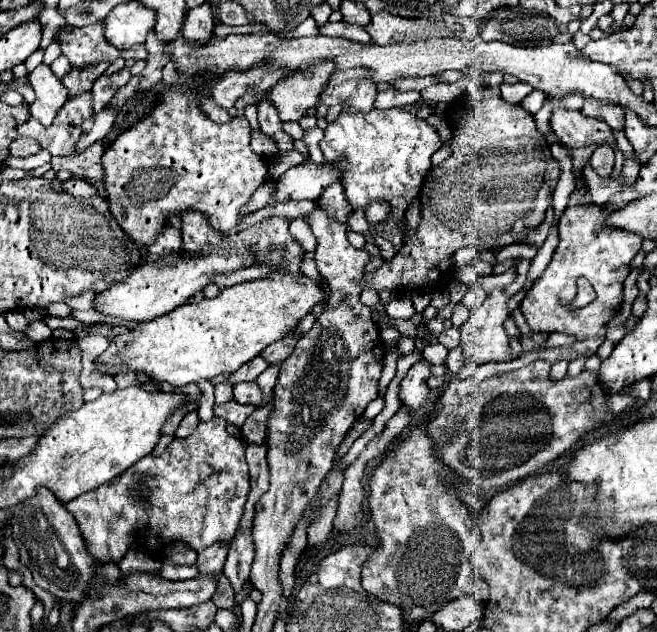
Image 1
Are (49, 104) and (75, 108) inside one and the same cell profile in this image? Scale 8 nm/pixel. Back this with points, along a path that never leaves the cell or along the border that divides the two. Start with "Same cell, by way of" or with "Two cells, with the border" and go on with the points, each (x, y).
Two cells, with the border (30, 117), (38, 120), (38, 123), (41, 123), (43, 126), (49, 127), (53, 123), (55, 116), (59, 113), (59, 110), (69, 99)

